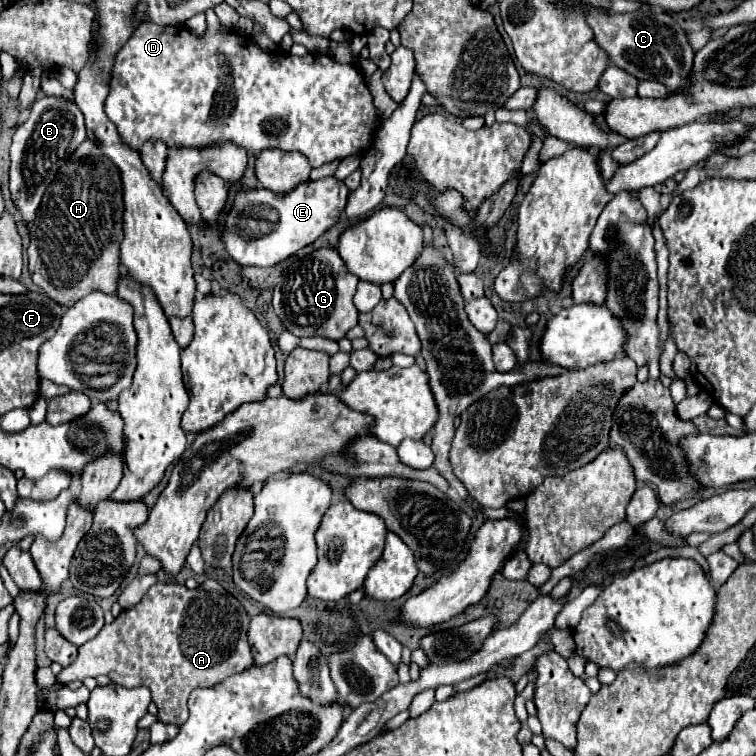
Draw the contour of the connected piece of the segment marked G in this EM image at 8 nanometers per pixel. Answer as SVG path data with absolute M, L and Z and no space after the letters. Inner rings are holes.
M321 248L295 260L283 270L281 282L273 290L273 310L283 322L285 330L305 338L323 336L329 340L341 340L345 334L357 326L357 308L353 304L355 288L359 278L349 274L337 250Z

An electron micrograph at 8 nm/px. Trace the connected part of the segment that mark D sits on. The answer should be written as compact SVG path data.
M207 10L207 32L205 36L197 38L193 36L187 28L179 28L179 26L155 26L153 22L141 24L133 36L127 40L127 44L117 52L115 56L115 68L113 68L113 78L111 78L111 90L109 96L105 100L105 112L109 116L109 120L117 126L119 136L135 150L139 150L139 146L145 140L163 140L167 146L211 146L215 142L221 140L231 140L239 146L243 146L245 150L259 154L263 148L275 146L279 150L297 150L303 156L307 156L307 160L311 162L311 166L323 166L327 162L333 160L343 160L347 156L357 156L363 154L365 150L369 150L375 132L379 128L379 116L377 110L373 106L373 96L361 76L361 72L353 66L353 64L339 64L335 62L331 56L325 54L307 54L303 58L293 56L289 52L265 52L261 50L253 40L249 40L249 50L247 50L247 38L241 36L239 32L221 32L219 30L221 24L215 16L213 10Z

